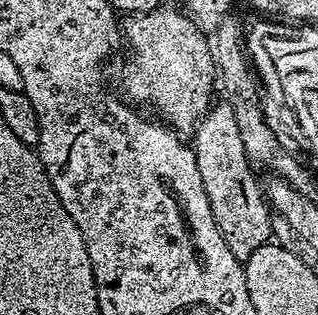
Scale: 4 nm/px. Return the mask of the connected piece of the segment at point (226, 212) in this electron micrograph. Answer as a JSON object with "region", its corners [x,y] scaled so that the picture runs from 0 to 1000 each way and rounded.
{"region":[[[695,317],[660,337],[601,429],[601,460],[626,521],[626,559],[638,559],[651,648],[664,648],[664,686],[676,686],[701,762],[714,762],[714,787],[767,838],[802,787],[849,765],[862,695],[846,692],[852,654],[824,584],[796,556],[802,530],[783,511],[777,470],[764,470],[764,432],[752,432],[752,394],[739,394],[739,356],[726,356],[720,324]]]}

